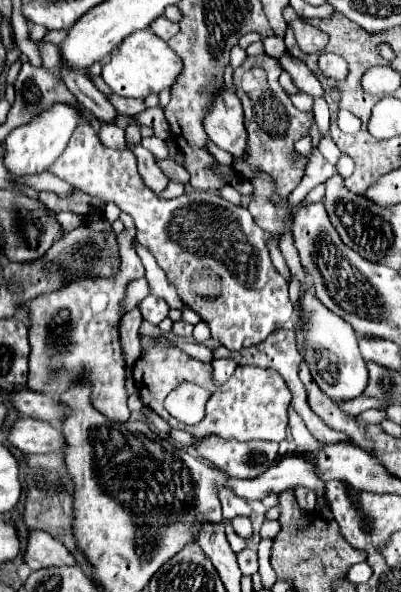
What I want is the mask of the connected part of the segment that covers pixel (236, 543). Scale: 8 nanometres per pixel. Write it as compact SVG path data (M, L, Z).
M223 520L223 524L225 526L227 540L231 546L231 549L234 551L234 553L239 553L246 547L244 539L235 533L230 521Z

